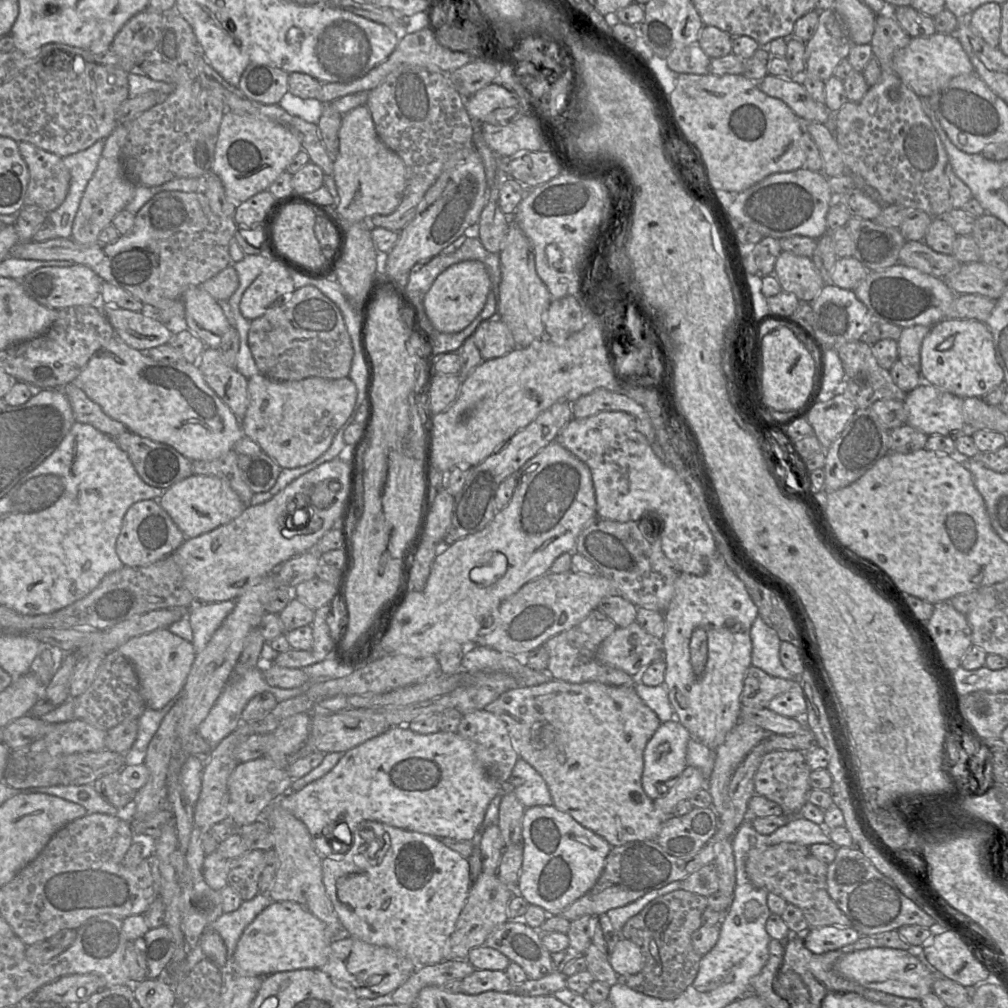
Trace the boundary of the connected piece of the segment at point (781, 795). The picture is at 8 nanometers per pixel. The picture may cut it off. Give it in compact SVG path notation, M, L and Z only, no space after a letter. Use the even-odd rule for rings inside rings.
M776 750L767 753L755 774L755 793L779 804L783 814L798 816L807 802L807 793L811 787L809 777L811 769L806 762L804 752L799 750Z

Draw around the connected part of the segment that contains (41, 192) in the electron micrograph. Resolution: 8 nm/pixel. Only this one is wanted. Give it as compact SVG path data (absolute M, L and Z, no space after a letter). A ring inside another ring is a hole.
M19 142L18 147L29 171L25 204L38 205L48 213L53 211L69 189L70 173L63 158L29 142Z

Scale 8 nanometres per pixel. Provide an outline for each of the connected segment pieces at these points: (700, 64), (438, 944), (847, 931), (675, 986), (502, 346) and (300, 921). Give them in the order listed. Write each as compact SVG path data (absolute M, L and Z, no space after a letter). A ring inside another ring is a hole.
M698 44L672 51L665 61L668 67L678 74L711 74L709 73L711 58L703 52Z
M363 821L360 824L360 830L353 831L351 835L352 842L345 853L333 854L332 856L322 858L323 884L341 923L343 933L368 944L389 947L402 956L409 958L416 967L438 964L444 961L446 957L446 945L455 929L457 919L465 905L471 887L468 859L446 847L438 838L402 830L379 822ZM359 845L370 845L370 848L368 851L361 850L359 852Z
M833 926L808 928L801 936L805 947L814 954L823 954L840 949L855 943L861 937L860 933L853 927L840 928Z
M678 889L649 902L638 914L631 917L621 929L620 936L638 945L645 957L645 966L637 974L617 976L617 982L643 994L664 1000L679 996L697 976L701 958L692 946L692 934L702 926L701 916L707 908L707 897Z
M498 316L483 321L472 338L483 360L502 357L516 348L511 331Z
M293 901L273 902L245 928L231 958L231 968L241 976L260 976L298 969L320 969L329 956L332 938L326 925Z

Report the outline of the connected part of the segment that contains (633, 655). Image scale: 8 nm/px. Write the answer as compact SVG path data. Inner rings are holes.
M633 622L627 627L617 627L616 630L607 637L597 650L597 659L606 665L618 668L629 675L638 678L640 673L651 663L663 659L663 641L647 631L637 622Z

